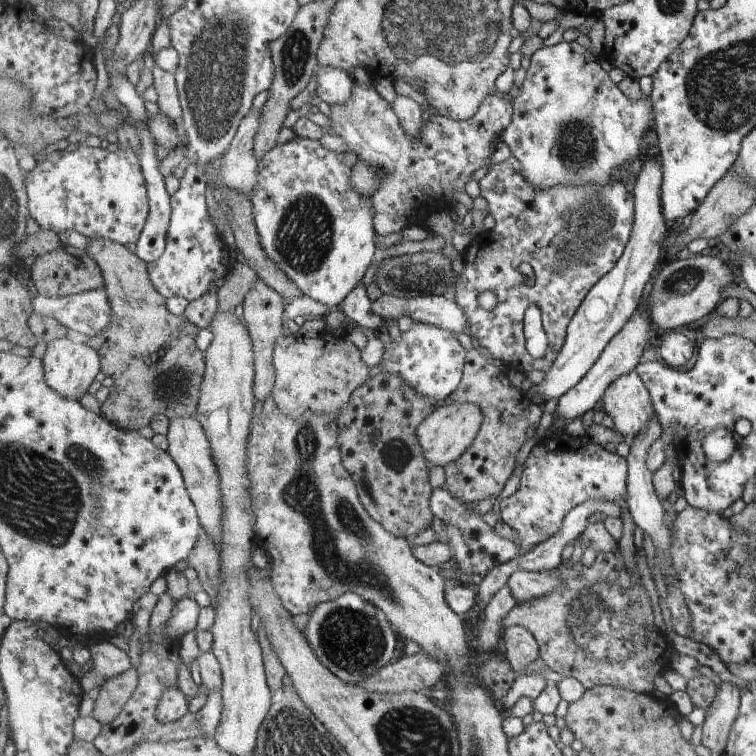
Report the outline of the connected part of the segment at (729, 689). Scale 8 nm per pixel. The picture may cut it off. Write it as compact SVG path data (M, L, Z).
M721 682L717 696L703 718L701 743L722 755L727 748L731 729L740 713L742 690L735 684Z

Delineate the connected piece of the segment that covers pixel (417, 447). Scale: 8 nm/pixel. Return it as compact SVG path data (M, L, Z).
M383 371L361 385L339 418L340 449L345 468L352 474L359 488L361 502L369 514L388 531L398 537L411 539L429 529L433 522L431 510L431 482L429 462L418 437L420 424L437 408L435 400L422 395L401 375Z

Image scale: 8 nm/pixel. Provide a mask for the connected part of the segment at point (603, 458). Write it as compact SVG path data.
M557 432L543 438L532 447L528 458L523 464L519 489L510 497L501 500L498 506L501 518L510 528L517 532L515 540L524 552L529 552L534 546L556 535L563 526L565 517L581 503L591 499L605 499L609 502L619 502L628 497L628 460L614 452L605 450L601 442L593 442L588 436L573 438L572 434Z

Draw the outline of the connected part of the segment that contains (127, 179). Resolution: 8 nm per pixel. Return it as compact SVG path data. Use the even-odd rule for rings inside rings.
M78 146L73 152L59 154L58 151L47 153L35 168L26 174L26 191L28 207L32 218L40 228L55 232L77 230L87 238L103 237L121 244L136 243L144 232L149 214L147 182L141 170L141 164L134 150L119 149L107 152L99 147Z

